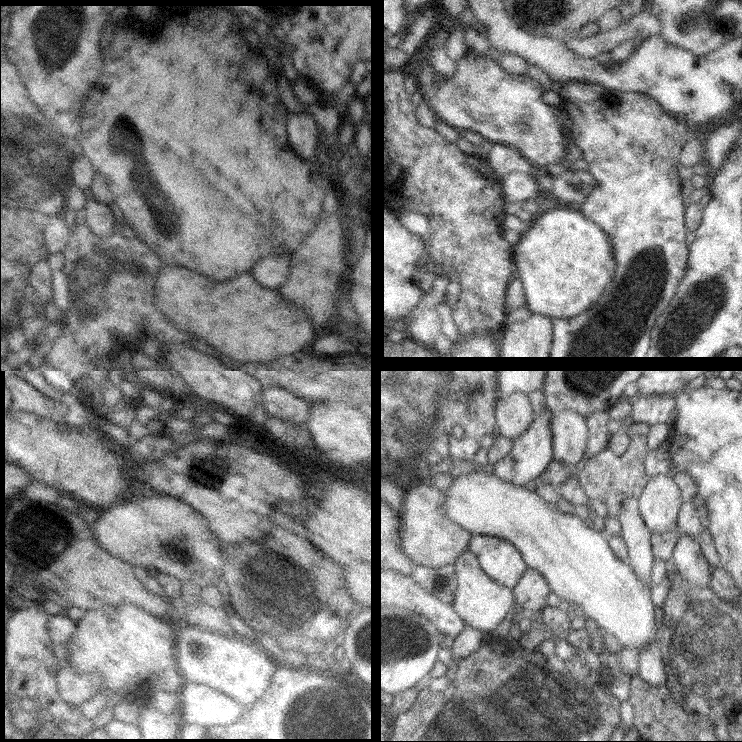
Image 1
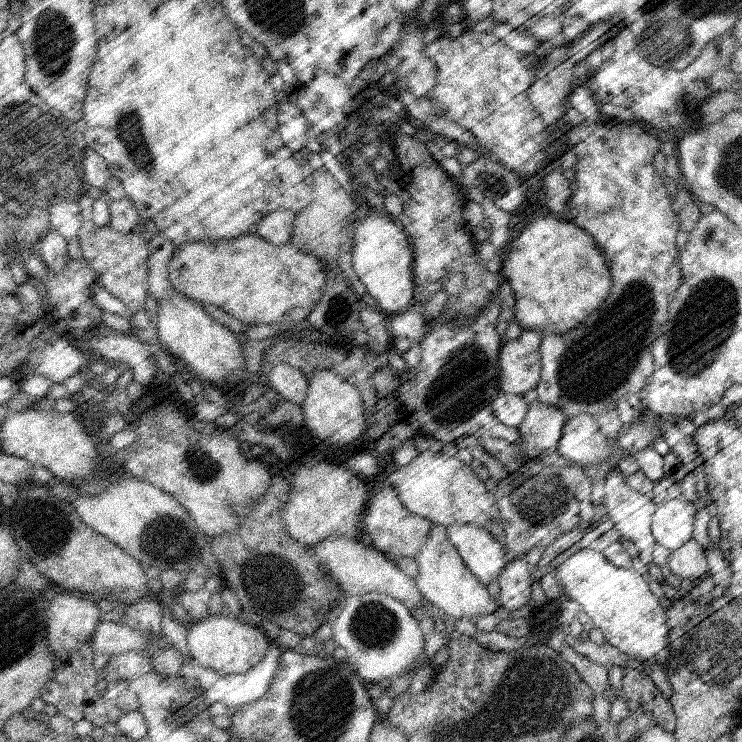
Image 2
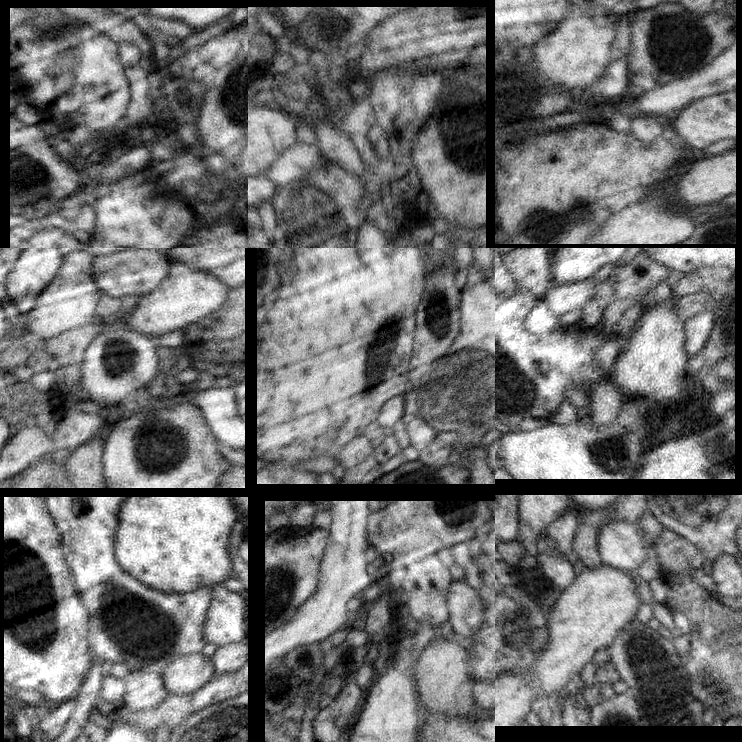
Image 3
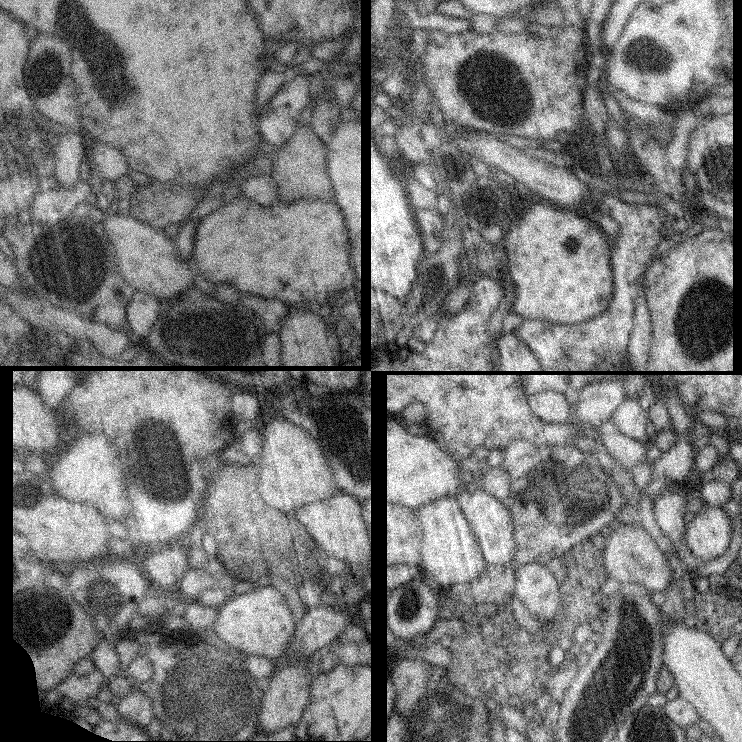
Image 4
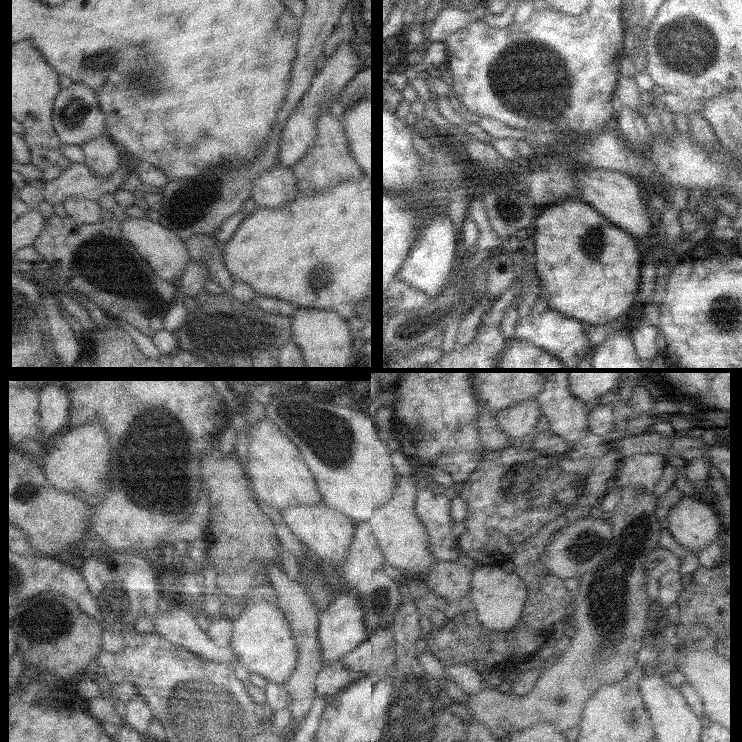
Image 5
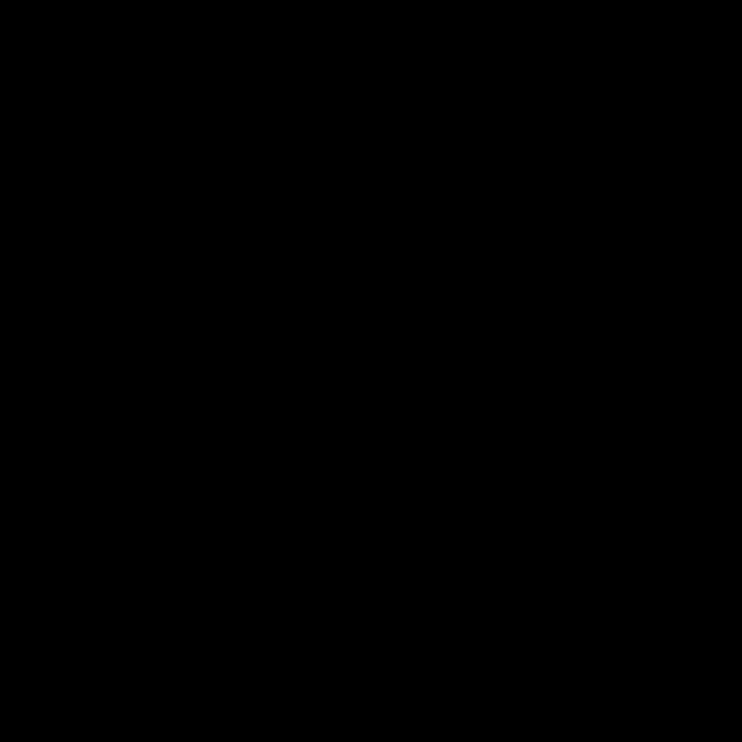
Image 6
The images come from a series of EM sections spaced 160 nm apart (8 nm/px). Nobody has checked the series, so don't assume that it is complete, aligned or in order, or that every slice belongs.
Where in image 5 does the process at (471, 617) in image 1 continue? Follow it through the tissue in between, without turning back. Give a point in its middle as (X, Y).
(402, 537)

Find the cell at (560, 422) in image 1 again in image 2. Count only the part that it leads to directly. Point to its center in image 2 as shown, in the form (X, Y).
(583, 443)

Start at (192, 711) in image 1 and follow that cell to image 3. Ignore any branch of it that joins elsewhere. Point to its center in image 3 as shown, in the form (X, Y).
(220, 415)

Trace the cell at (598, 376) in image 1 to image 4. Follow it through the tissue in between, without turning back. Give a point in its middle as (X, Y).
(564, 351)

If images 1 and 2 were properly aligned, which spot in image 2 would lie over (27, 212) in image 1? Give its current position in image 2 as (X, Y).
(35, 213)

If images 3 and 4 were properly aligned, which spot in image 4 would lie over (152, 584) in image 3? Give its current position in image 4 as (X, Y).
(578, 320)

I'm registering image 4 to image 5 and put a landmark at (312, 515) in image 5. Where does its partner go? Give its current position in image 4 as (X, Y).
(313, 497)

